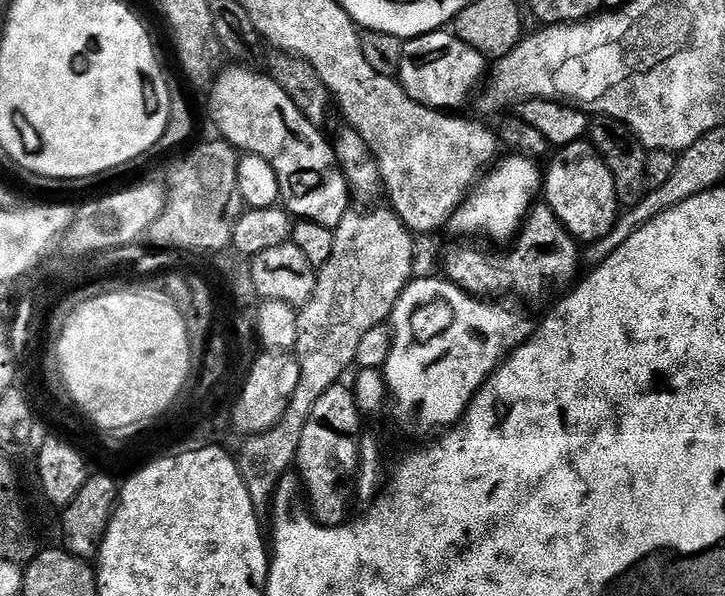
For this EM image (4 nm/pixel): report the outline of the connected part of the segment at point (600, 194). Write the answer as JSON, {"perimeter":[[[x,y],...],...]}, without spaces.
{"perimeter":[[[588,142],[565,144],[546,168],[542,180],[542,196],[548,209],[562,227],[580,242],[591,242],[610,234],[618,219],[618,201],[614,178],[606,162]]]}

